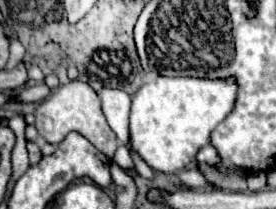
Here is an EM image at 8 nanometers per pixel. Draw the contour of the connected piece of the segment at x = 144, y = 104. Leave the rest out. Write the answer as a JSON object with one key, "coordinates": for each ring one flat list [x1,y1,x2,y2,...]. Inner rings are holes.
{"coordinates":[[157,76,155,80,143,84,133,96,131,104,131,146,139,156,159,172,179,172,191,166,195,154,209,144,209,136,215,126,233,110,237,98,235,78,191,78,191,76]]}

